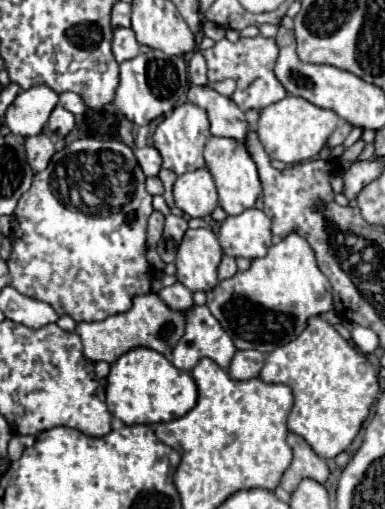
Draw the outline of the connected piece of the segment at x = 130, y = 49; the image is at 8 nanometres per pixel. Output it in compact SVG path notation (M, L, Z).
M115 28L113 32L113 56L121 64L139 54L139 44L131 28Z

